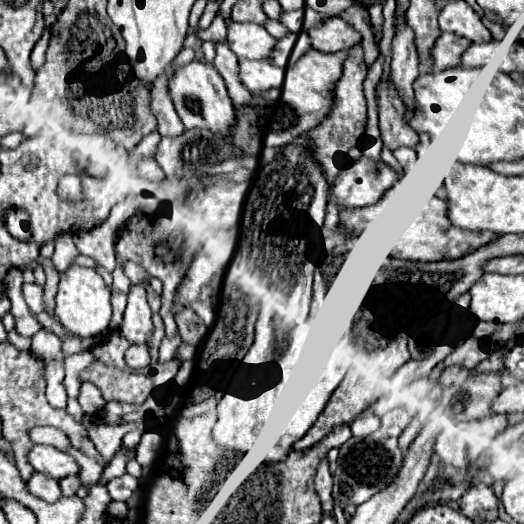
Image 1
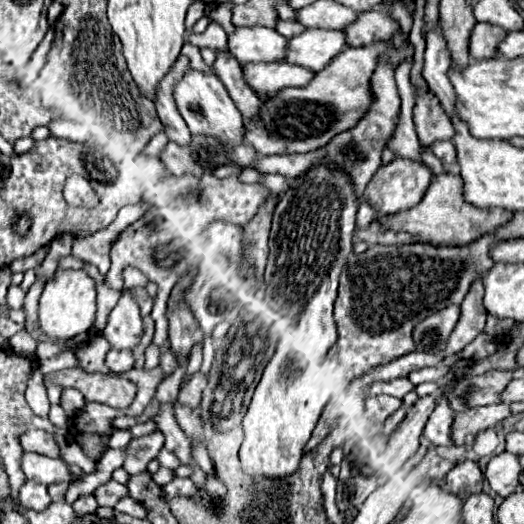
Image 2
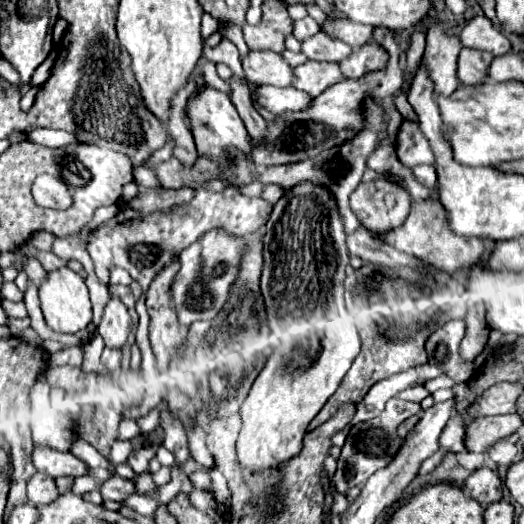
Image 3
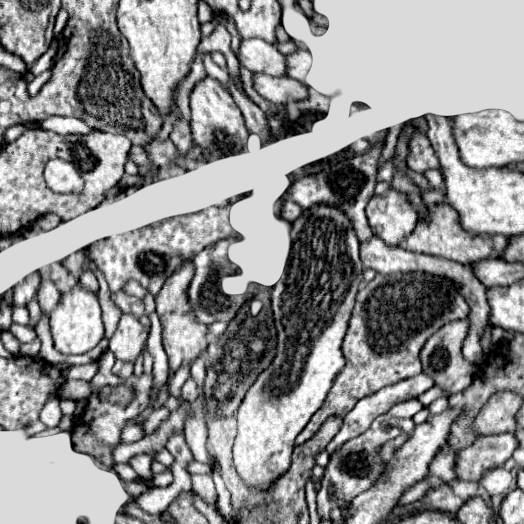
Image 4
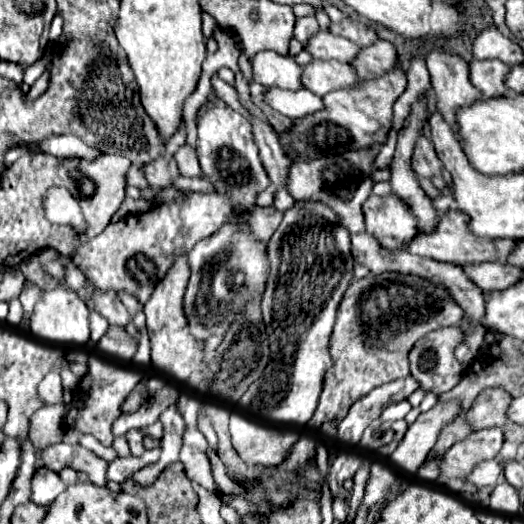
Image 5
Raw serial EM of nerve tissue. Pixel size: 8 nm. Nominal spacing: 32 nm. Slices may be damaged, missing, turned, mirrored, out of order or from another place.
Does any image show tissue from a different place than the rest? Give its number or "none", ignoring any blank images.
none

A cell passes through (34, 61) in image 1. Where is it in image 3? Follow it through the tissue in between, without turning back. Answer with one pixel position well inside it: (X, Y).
(41, 75)

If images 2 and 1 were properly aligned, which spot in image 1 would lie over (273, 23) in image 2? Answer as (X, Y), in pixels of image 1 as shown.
(266, 25)

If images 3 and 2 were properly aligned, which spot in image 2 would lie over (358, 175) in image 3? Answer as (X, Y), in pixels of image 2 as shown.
(376, 161)

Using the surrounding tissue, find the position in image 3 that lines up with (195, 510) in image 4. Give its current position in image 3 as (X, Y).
(193, 511)

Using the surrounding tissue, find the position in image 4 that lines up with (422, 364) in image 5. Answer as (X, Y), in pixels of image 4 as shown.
(433, 363)

